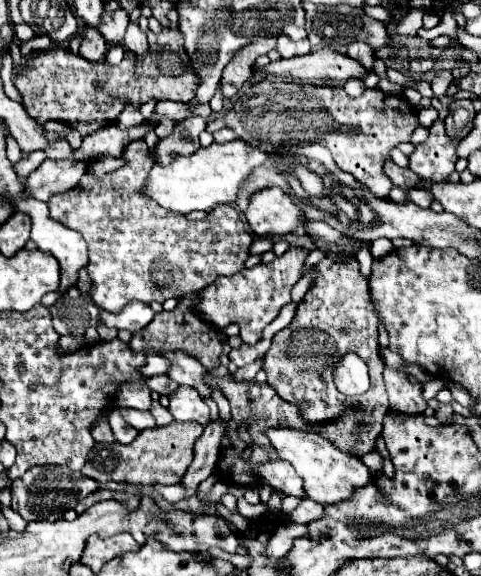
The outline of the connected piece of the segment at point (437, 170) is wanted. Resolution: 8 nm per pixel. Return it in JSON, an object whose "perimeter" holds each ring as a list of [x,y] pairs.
{"perimeter":[[[435,119],[429,127],[429,137],[425,143],[417,145],[409,155],[409,169],[415,171],[421,179],[435,183],[445,183],[455,171],[457,163],[457,145],[461,139],[451,139],[445,131],[445,123]]]}

